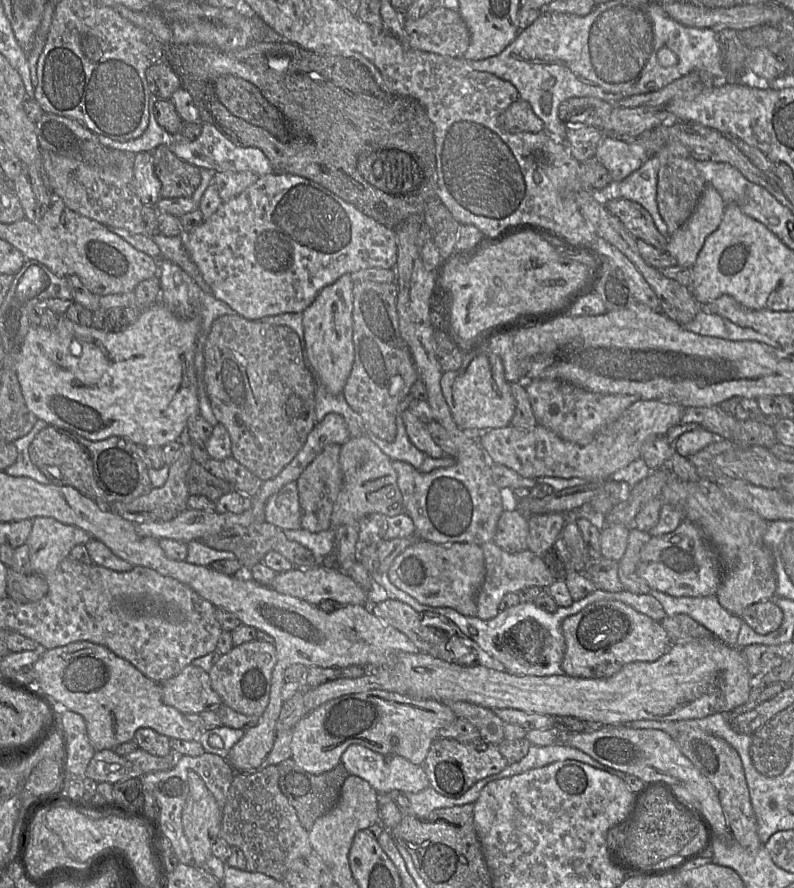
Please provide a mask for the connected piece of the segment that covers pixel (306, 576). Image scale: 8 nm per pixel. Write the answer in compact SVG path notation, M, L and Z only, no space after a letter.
M320 563L309 568L297 568L276 575L269 586L281 594L290 595L318 606L324 600L334 600L342 606L349 604L368 605L369 591L364 590L343 570L331 570Z

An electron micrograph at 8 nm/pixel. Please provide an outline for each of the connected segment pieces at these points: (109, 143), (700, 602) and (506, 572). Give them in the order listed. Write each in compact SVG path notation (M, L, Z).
M151 94L149 102L149 126L145 133L138 139L119 142L105 136L98 135L99 142L104 147L127 151L134 154L153 152L157 147L165 145L170 148L172 135L167 133L158 123L155 116L155 105L159 98Z
M651 590L649 594L661 603L667 616L686 614L725 644L737 647L737 638L743 621L739 616L724 609L715 595L674 597L658 590Z
M494 540L481 546L485 557L486 576L477 597L477 617L483 620L498 615L499 604L507 593L518 592L530 586L548 588L555 581L544 558L537 556L528 548L518 553L510 553L497 545Z

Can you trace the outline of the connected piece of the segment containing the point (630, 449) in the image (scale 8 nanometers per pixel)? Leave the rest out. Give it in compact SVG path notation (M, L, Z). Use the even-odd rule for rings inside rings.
M636 399L617 419L609 423L586 445L565 441L538 424L533 429L507 425L480 434L479 443L494 464L503 464L527 478L579 477L590 482L611 478L619 469L641 457L642 447L656 437L664 436L681 422L685 407L661 400Z

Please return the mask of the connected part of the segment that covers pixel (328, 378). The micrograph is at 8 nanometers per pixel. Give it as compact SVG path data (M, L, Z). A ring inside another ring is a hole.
M346 273L325 286L302 312L307 367L313 373L316 383L323 385L332 395L343 393L355 358L353 288L351 273Z

